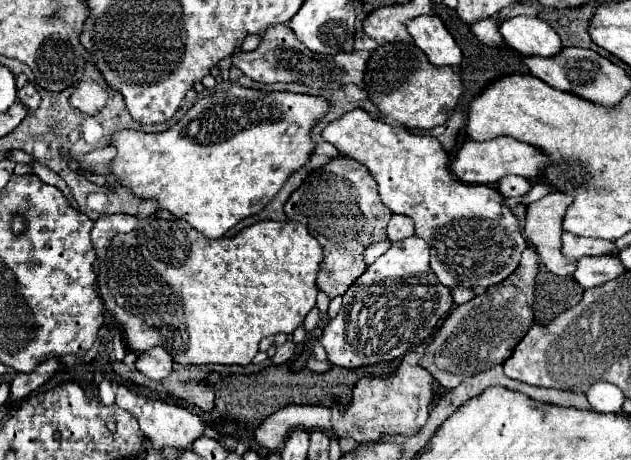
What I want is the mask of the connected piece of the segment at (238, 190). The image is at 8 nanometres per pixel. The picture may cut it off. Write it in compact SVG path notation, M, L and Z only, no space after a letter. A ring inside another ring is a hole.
M232 86L226 92L214 92L214 94L206 96L206 98L202 98L202 100L198 100L196 106L192 106L184 114L184 118L178 124L174 124L172 128L168 128L166 132L160 132L160 134L146 134L146 132L136 132L136 130L120 130L120 132L116 132L110 138L110 144L116 148L116 156L110 162L110 172L134 196L138 196L142 200L156 200L158 208L164 208L164 210L172 212L176 218L186 220L192 228L202 232L206 238L222 238L242 218L260 212L268 204L268 200L272 200L272 196L282 188L284 180L308 160L308 156L310 156L310 152L314 148L314 142L310 140L310 130L326 114L326 110L328 110L328 102L324 98L316 98L316 96L308 96L308 94L290 94L290 92L262 92L262 90Z

